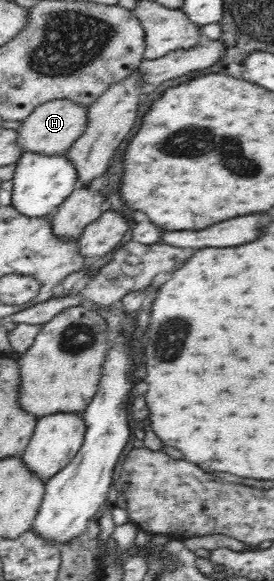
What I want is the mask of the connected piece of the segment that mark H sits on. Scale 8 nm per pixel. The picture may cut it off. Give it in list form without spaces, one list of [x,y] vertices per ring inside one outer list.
[[[70,98],[52,100],[36,107],[22,125],[17,128],[18,142],[23,152],[43,152],[54,156],[54,154],[65,154],[67,150],[78,140],[87,127],[88,104],[72,102]]]

